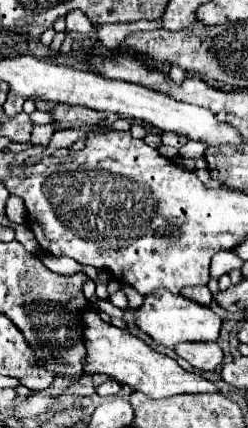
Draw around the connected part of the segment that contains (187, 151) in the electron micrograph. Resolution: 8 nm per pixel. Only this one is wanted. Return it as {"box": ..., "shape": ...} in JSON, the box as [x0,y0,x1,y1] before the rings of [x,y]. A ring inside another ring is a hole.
{"box":[178,141,206,159],"shape":[[[188,141],[186,145],[182,145],[178,149],[178,155],[180,157],[188,157],[188,159],[200,159],[204,157],[204,151],[206,151],[206,143],[200,143],[200,141]]]}

